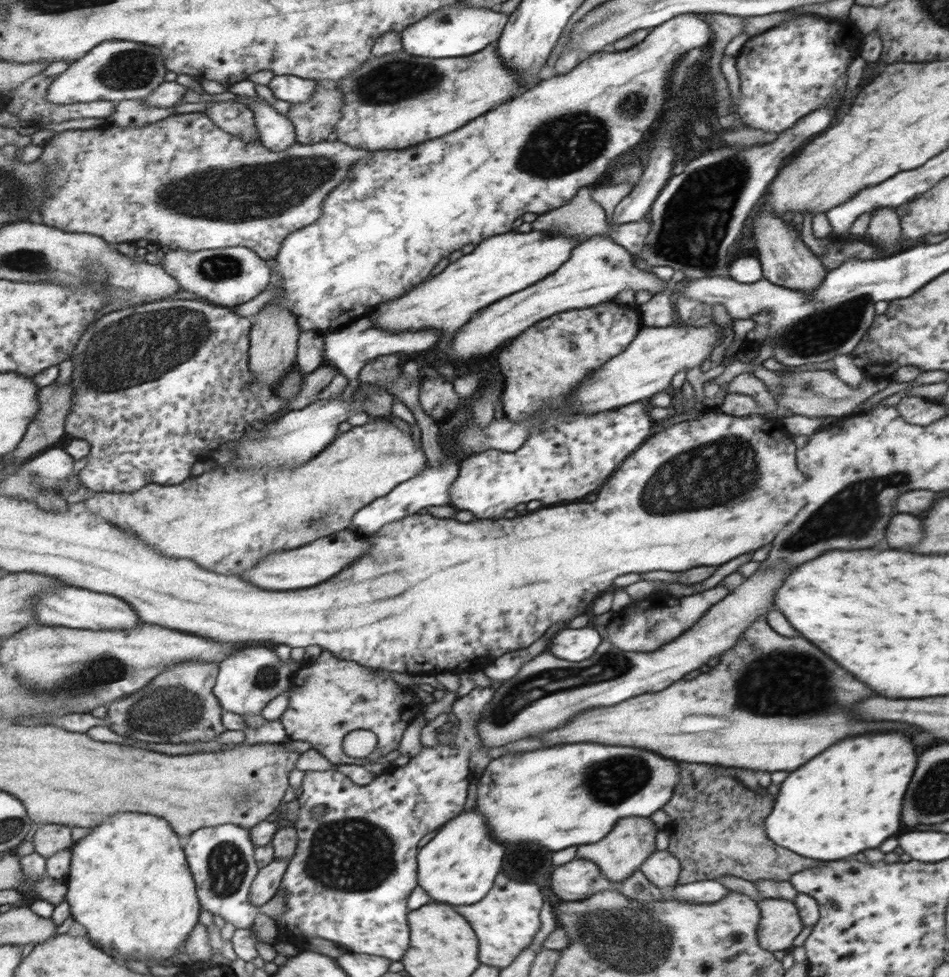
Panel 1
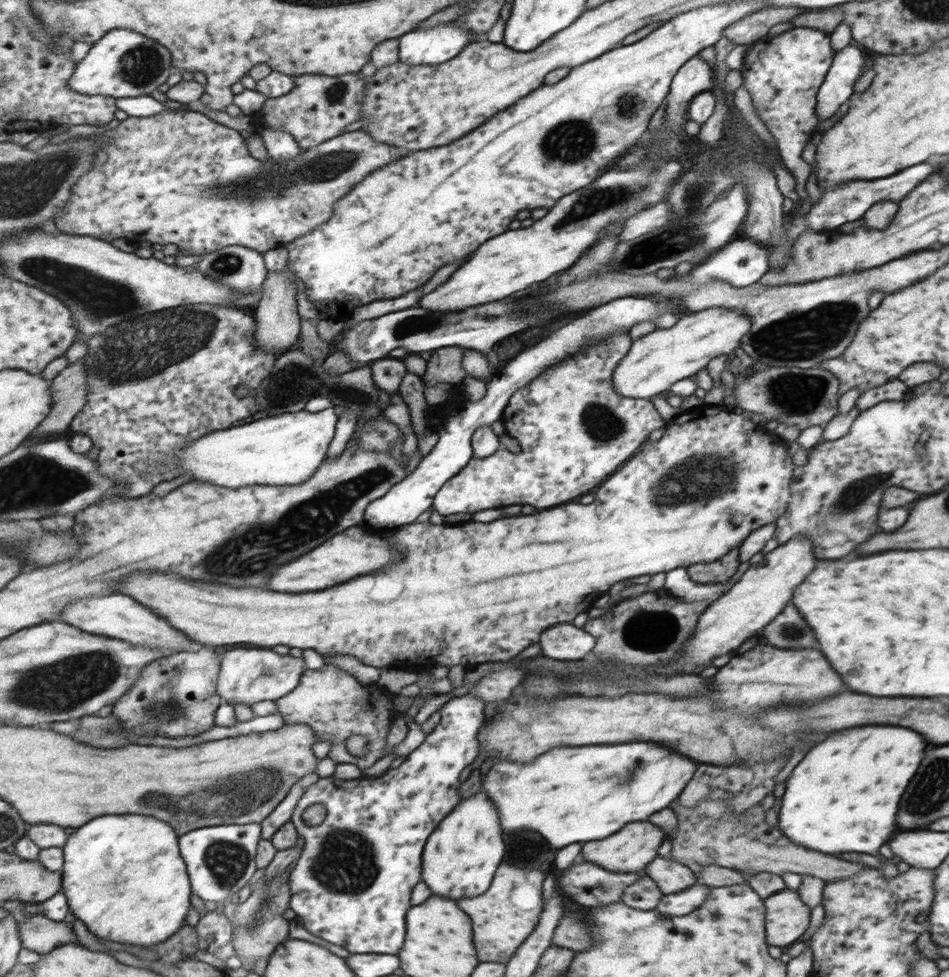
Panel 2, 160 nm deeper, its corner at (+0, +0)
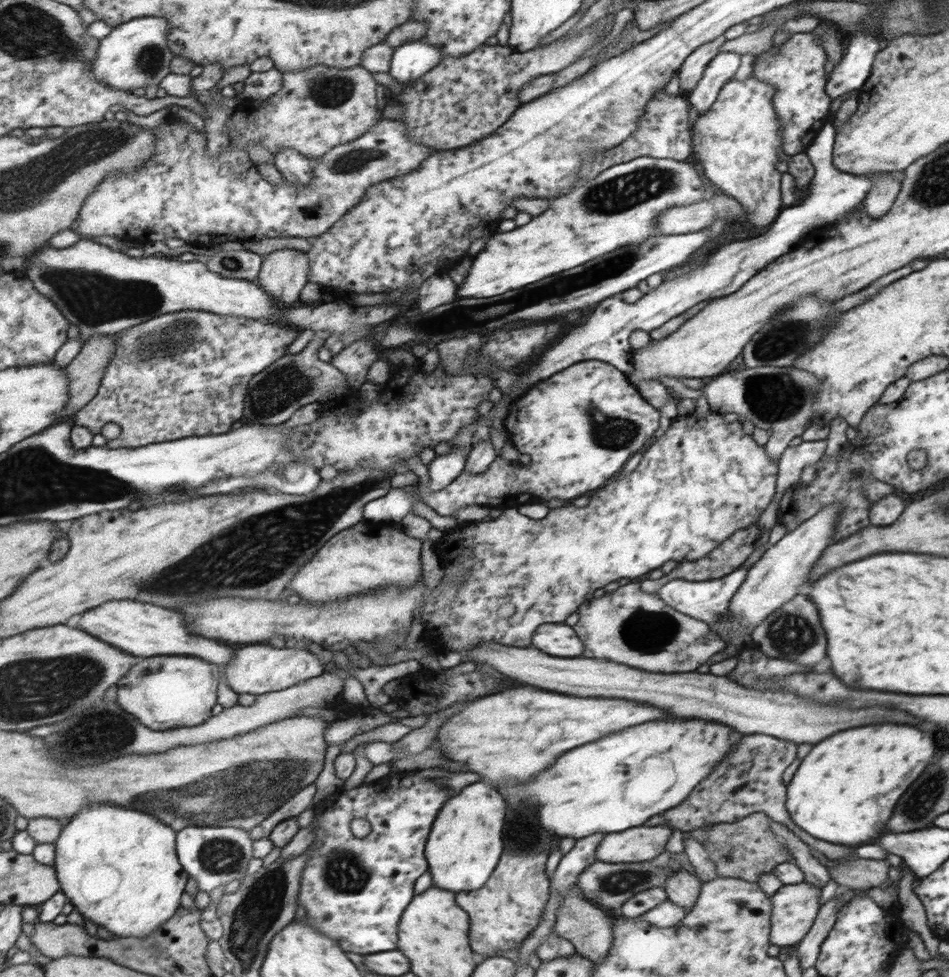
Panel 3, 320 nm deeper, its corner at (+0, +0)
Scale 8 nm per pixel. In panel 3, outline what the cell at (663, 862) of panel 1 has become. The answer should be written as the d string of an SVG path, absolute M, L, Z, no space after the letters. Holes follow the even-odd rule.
M683 869L671 874L663 889L668 893L670 901L690 910L700 898L701 884L698 875L692 875Z

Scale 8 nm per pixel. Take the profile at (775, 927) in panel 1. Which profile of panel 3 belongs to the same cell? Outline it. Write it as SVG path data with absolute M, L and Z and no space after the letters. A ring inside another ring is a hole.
M802 881L783 885L772 896L773 934L770 940L776 946L798 944L809 934L820 914L820 895L817 886Z

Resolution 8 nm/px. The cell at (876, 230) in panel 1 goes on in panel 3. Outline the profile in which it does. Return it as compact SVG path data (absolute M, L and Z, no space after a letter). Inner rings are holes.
M889 172L864 173L861 177L871 180L871 187L863 200L866 212L870 212L871 217L880 218L880 214L884 214L896 200L901 181L897 175Z

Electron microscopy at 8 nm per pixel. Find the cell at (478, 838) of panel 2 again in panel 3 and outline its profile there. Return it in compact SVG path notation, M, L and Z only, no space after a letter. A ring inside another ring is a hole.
M484 782L466 786L458 796L450 798L431 828L425 857L434 886L452 892L476 890L486 884L502 854L502 828L506 818L504 798Z

